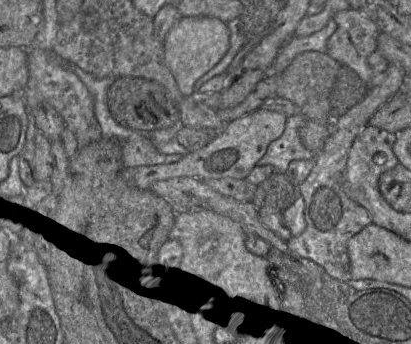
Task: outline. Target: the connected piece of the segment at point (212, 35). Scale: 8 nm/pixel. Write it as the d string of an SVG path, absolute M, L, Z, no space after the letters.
M180 17L164 40L165 62L180 93L191 97L195 83L225 56L229 48L227 24L214 17Z

